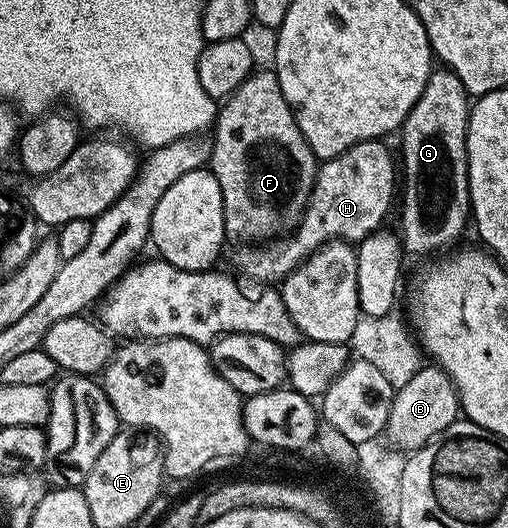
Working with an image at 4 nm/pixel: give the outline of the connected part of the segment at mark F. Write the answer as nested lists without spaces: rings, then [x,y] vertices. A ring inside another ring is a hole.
[[[270,68],[252,72],[237,87],[237,91],[231,94],[222,102],[218,110],[213,126],[213,140],[211,141],[211,159],[209,168],[214,173],[217,183],[221,183],[221,199],[223,200],[223,214],[225,215],[225,231],[230,240],[239,241],[238,243],[267,243],[272,239],[282,238],[290,234],[295,226],[299,224],[299,219],[303,215],[304,209],[307,208],[307,200],[311,197],[311,191],[315,186],[315,174],[317,172],[317,158],[315,152],[305,143],[305,135],[301,135],[301,127],[297,127],[297,119],[281,91],[281,83],[277,75]]]

